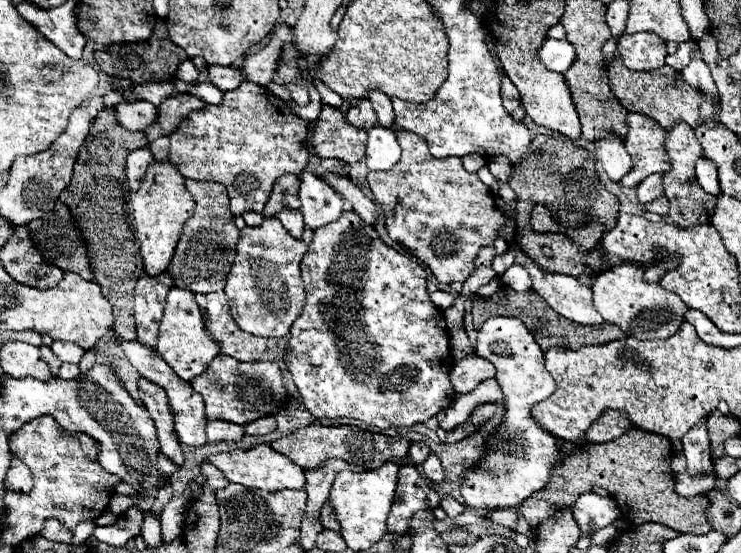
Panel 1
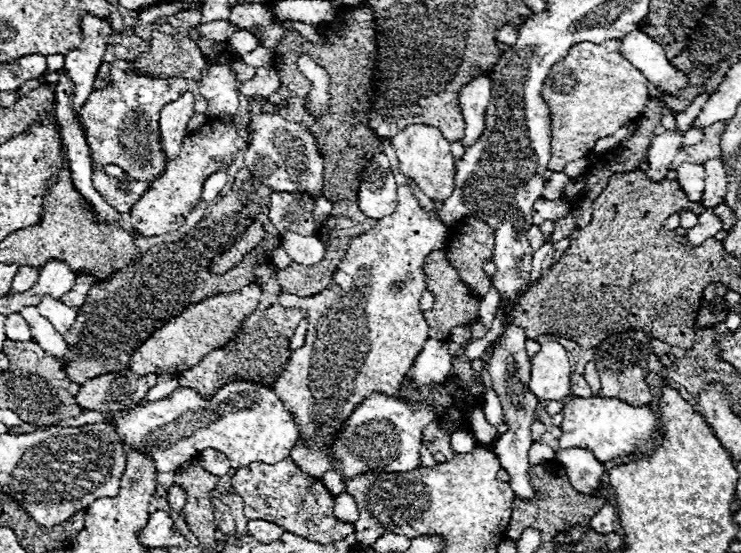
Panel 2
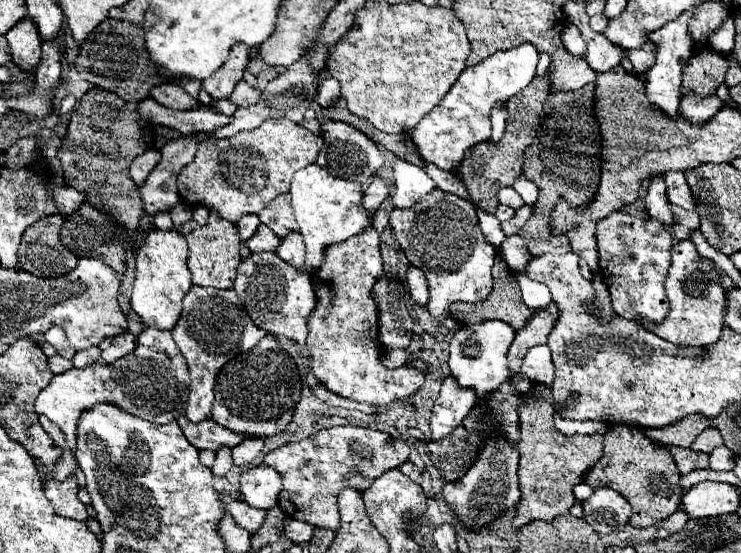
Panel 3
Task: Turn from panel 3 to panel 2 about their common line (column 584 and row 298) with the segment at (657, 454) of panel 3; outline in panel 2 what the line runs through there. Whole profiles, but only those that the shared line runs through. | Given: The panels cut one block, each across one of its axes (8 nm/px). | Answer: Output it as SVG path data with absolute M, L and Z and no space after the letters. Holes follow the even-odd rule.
M466 216L462 220L458 220L450 232L448 232L448 238L446 238L446 246L444 246L444 252L446 252L446 258L448 262L456 268L460 280L468 286L468 290L478 298L482 300L486 296L486 292L490 290L492 282L488 278L488 274L484 272L484 262L492 258L492 250L494 250L494 234L492 234L492 228L478 220L478 218L472 218L472 216Z

